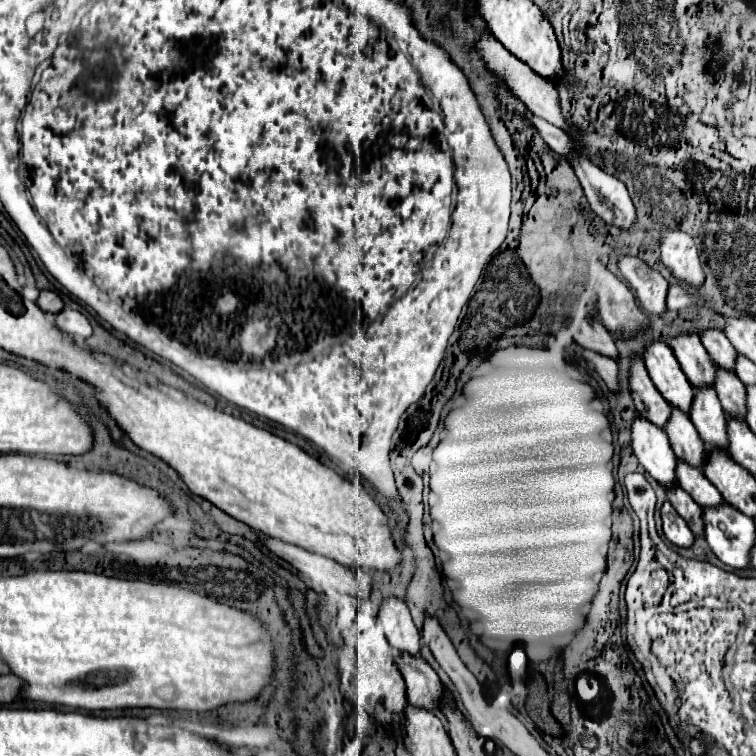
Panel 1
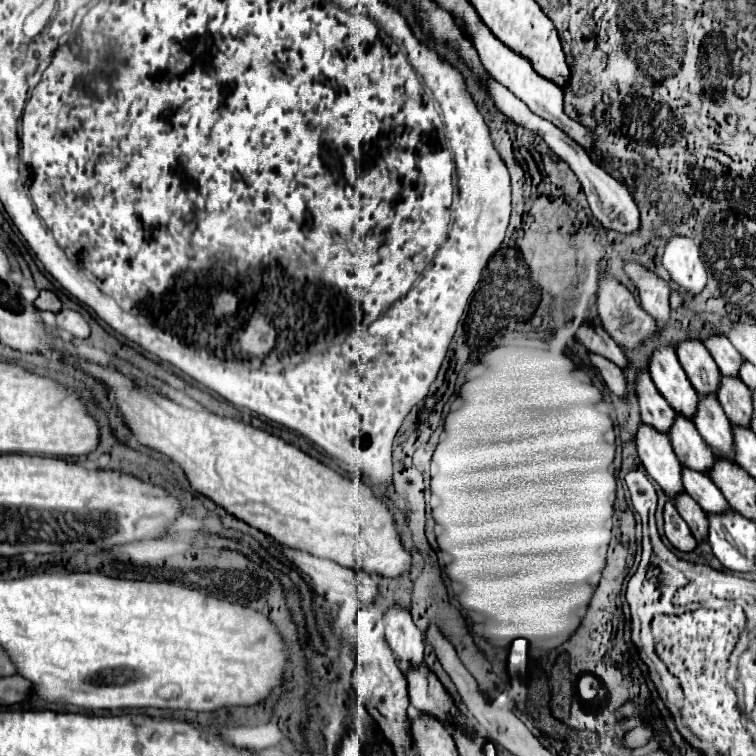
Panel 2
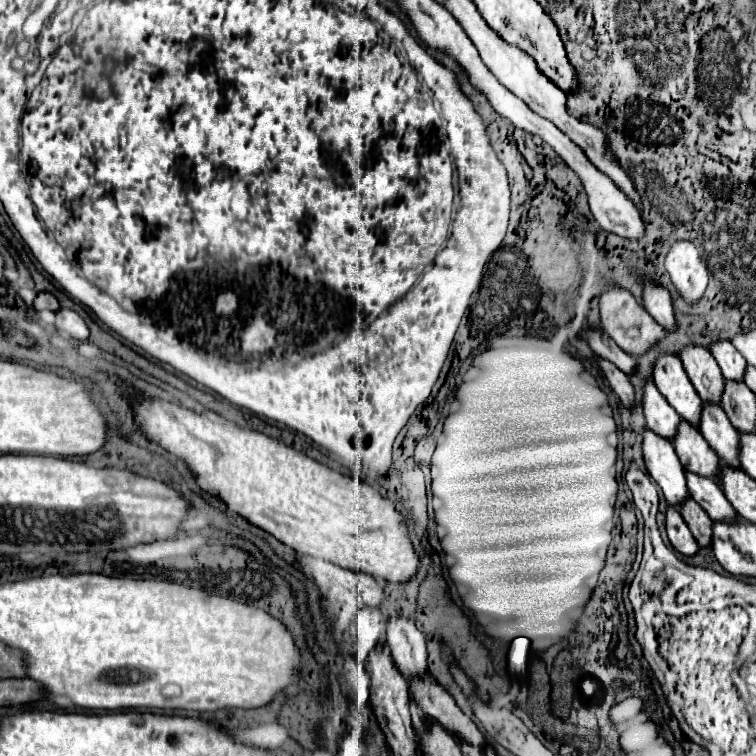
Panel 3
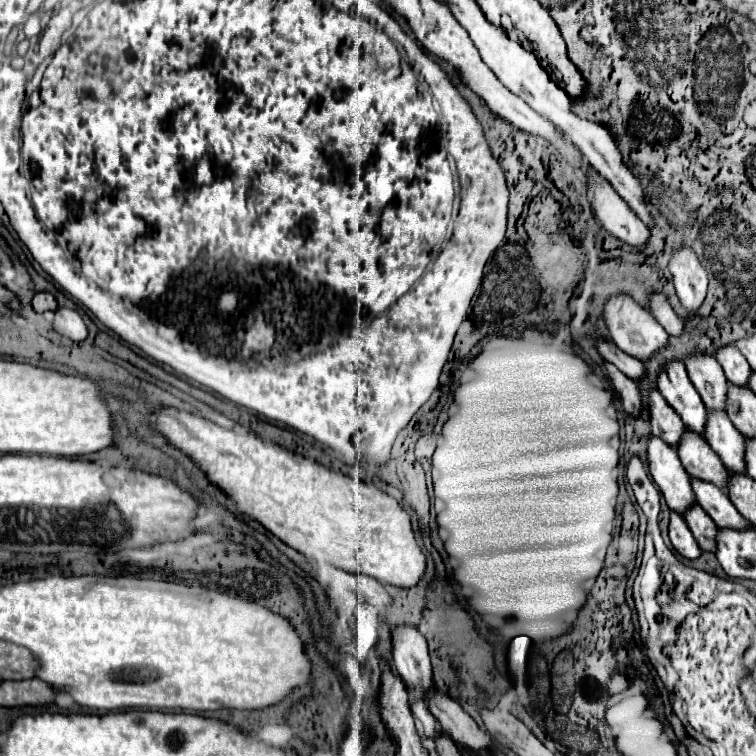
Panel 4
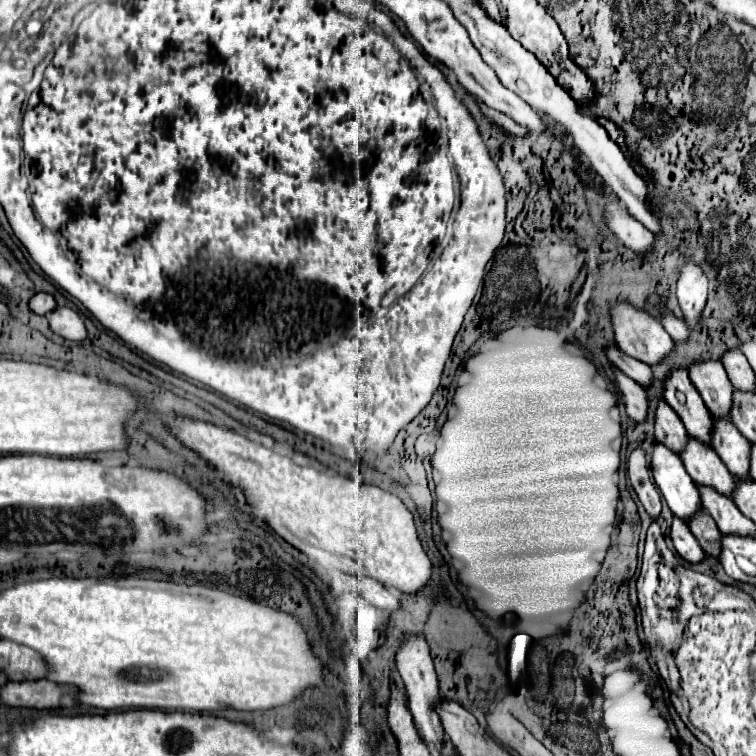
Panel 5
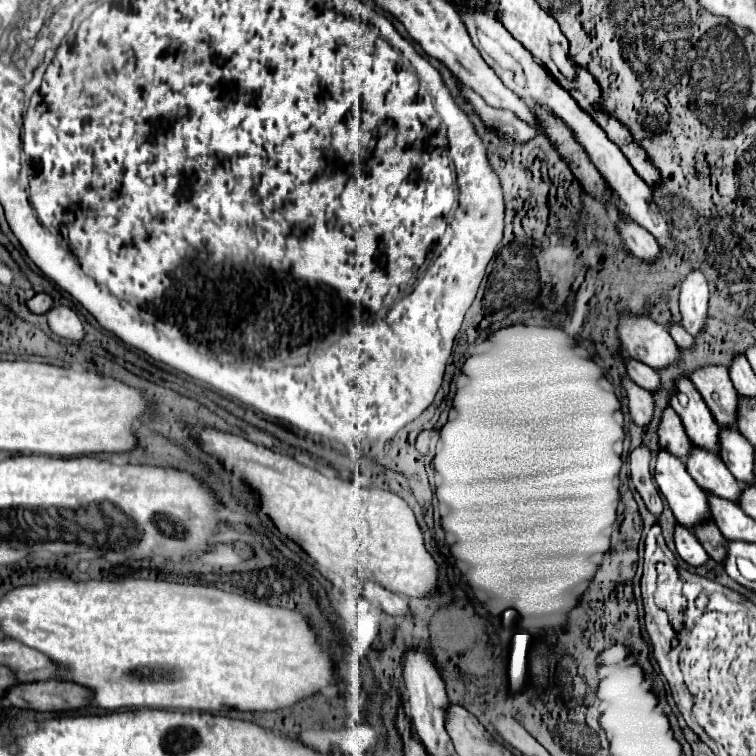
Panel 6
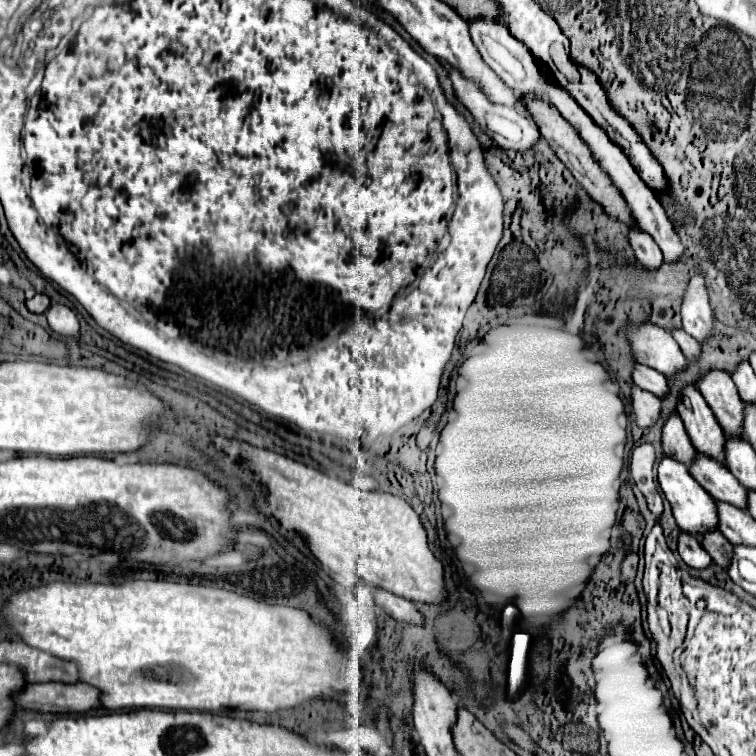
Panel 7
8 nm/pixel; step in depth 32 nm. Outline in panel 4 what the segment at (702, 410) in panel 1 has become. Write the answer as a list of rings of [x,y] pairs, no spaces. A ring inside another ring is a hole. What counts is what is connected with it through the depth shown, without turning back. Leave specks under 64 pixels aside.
[[[708,412],[708,444],[720,456],[724,466],[732,472],[746,474],[746,438],[734,428],[728,416],[720,416],[720,412]]]

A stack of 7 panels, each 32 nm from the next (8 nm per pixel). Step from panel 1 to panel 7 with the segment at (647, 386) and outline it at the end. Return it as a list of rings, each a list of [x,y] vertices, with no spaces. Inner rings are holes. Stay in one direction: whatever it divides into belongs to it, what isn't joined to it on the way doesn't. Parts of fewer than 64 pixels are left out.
[[[670,416],[664,424],[664,432],[662,432],[662,446],[666,456],[690,466],[698,454],[696,448],[692,446],[686,430],[684,430],[684,422],[680,420],[680,416]]]

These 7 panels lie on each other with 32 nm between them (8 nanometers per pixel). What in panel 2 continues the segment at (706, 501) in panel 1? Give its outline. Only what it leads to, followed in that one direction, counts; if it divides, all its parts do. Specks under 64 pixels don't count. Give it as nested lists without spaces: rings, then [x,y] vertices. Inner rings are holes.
[[[682,468],[682,476],[684,476],[684,488],[686,492],[704,508],[704,512],[708,514],[724,514],[730,508],[730,504],[726,502],[724,494],[720,492],[720,488],[704,474],[700,472],[692,472],[690,468]]]

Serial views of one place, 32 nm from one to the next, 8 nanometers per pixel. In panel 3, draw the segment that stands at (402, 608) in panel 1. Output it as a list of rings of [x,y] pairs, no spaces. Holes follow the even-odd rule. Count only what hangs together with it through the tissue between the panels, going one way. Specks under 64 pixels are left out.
[[[408,618],[388,620],[388,646],[400,674],[410,682],[422,674],[428,674],[426,638]]]

